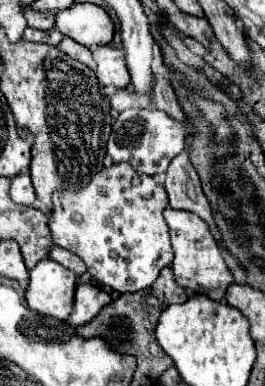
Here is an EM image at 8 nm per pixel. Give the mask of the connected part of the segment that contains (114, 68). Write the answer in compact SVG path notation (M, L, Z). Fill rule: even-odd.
M104 45L104 47L96 47L92 53L94 53L94 59L98 63L96 75L98 75L102 85L128 87L130 75L128 75L128 67L124 63L124 51L122 49Z

